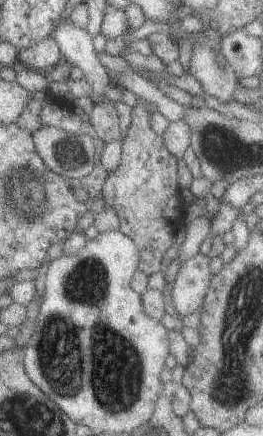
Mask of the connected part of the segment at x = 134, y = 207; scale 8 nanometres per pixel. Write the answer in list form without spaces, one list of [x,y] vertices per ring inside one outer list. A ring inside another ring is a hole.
[[[137,99],[132,107],[130,124],[126,129],[126,134],[122,139],[120,147],[120,158],[117,167],[112,172],[106,172],[106,178],[100,189],[100,196],[104,200],[104,205],[112,207],[118,217],[118,230],[129,236],[129,239],[137,246],[140,251],[137,270],[145,275],[151,275],[159,271],[160,261],[167,249],[170,249],[173,241],[180,245],[185,238],[185,226],[183,222],[186,216],[188,203],[185,203],[178,194],[178,183],[176,167],[176,157],[167,151],[163,143],[162,136],[157,135],[150,128],[151,109],[146,102]]]

